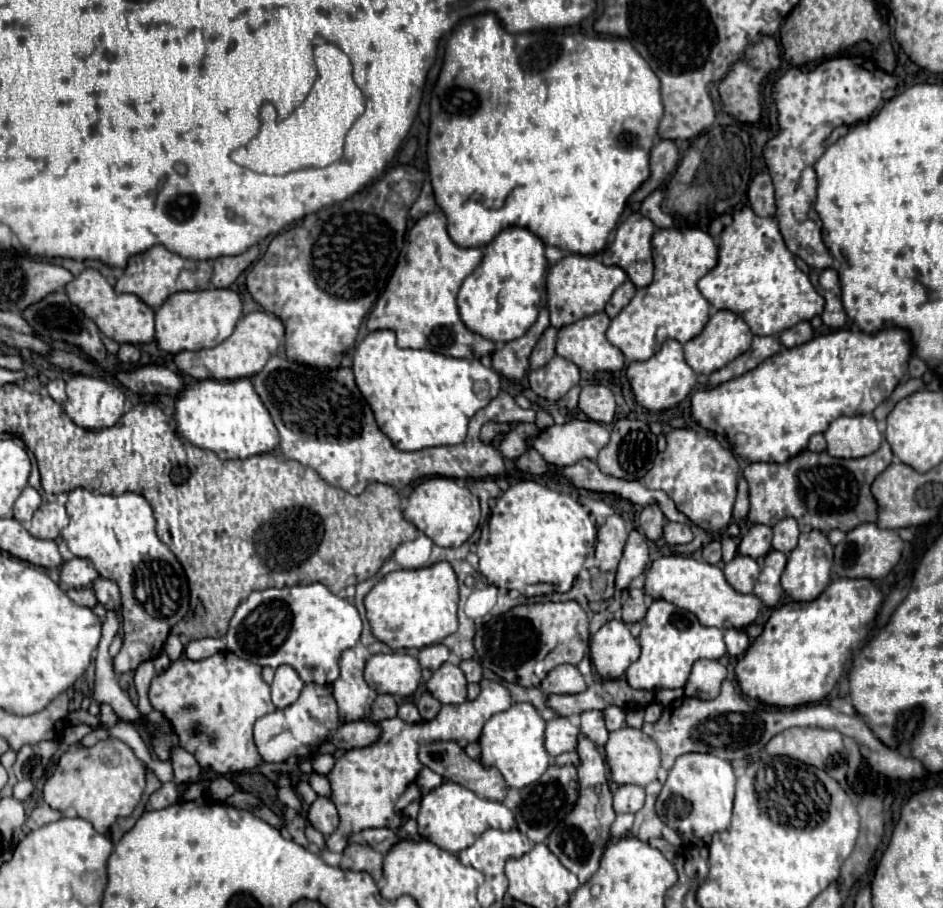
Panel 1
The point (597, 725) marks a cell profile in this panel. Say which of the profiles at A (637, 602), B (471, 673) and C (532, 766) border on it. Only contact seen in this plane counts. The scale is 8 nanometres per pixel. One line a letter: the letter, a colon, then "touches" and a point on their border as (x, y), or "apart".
A: apart
B: apart
C: apart

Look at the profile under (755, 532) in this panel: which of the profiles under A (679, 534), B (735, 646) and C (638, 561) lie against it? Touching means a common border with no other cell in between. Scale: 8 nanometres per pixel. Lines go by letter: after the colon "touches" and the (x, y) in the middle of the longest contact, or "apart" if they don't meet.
A: apart
B: apart
C: apart

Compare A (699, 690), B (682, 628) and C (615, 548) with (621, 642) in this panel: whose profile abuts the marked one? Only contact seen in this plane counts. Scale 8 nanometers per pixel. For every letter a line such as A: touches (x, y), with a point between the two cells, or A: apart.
A: apart
B: touches (636, 660)
C: apart

